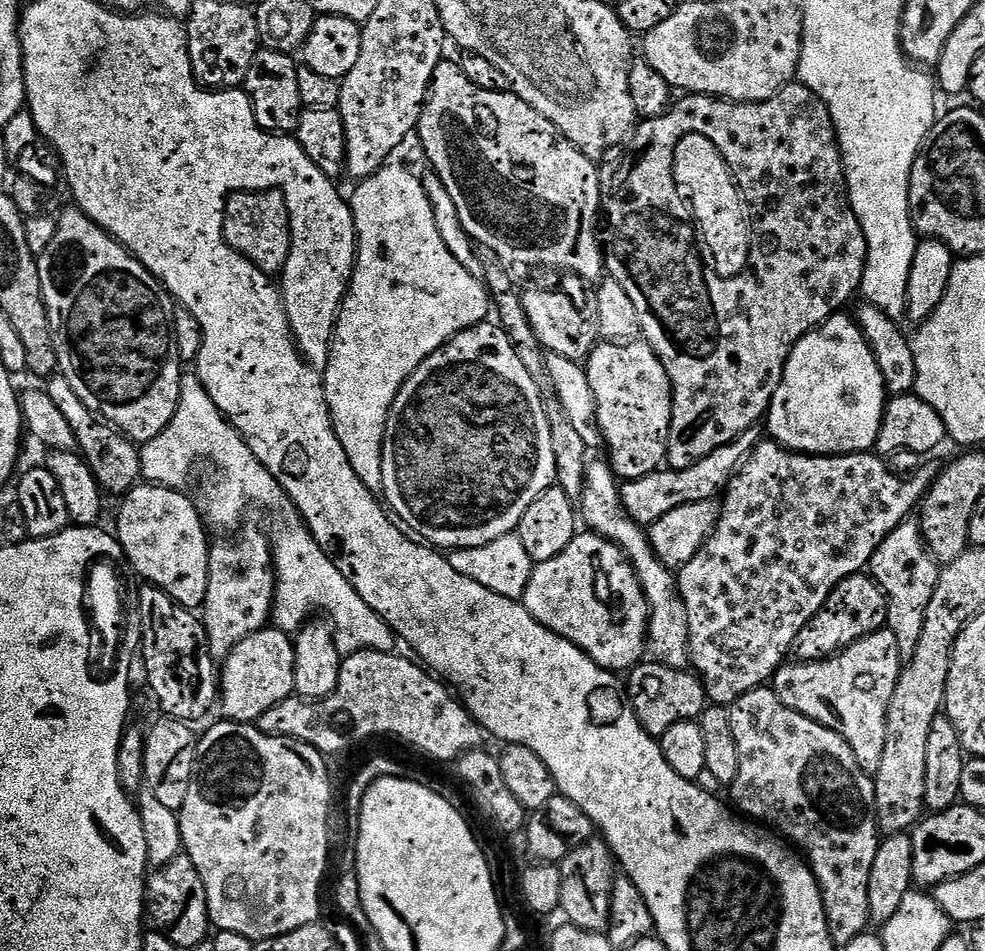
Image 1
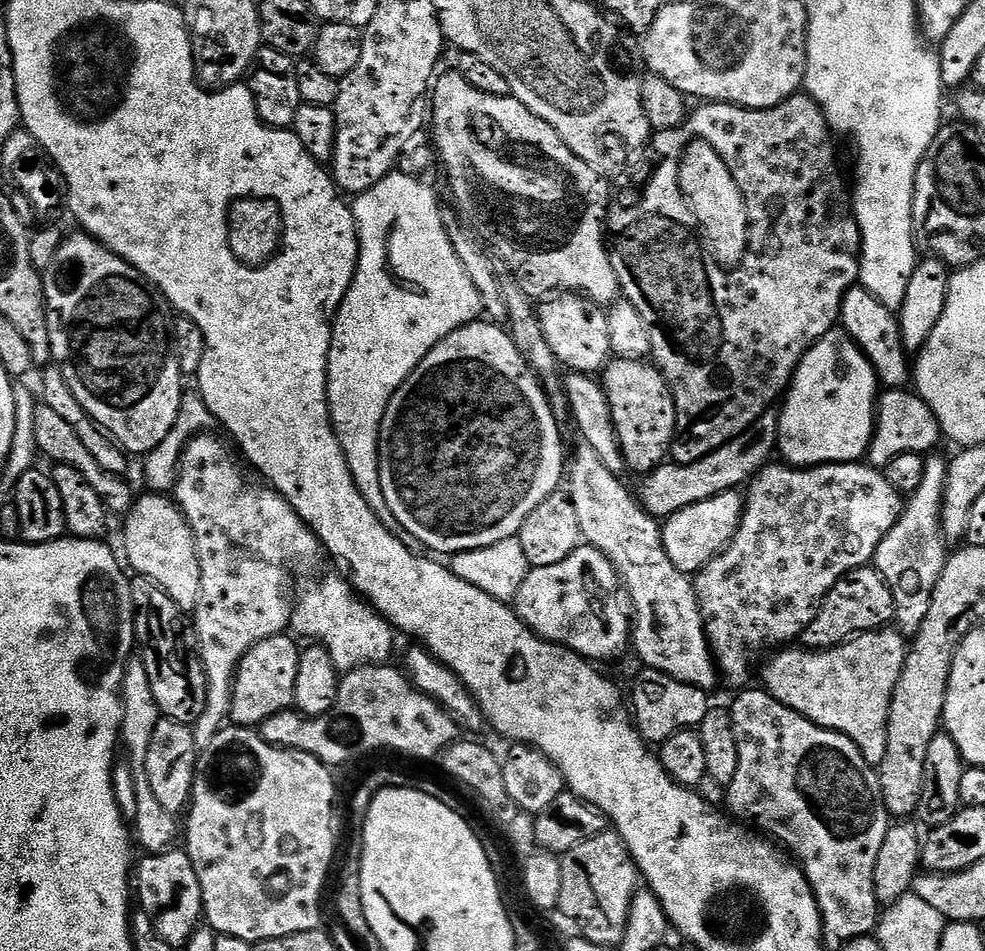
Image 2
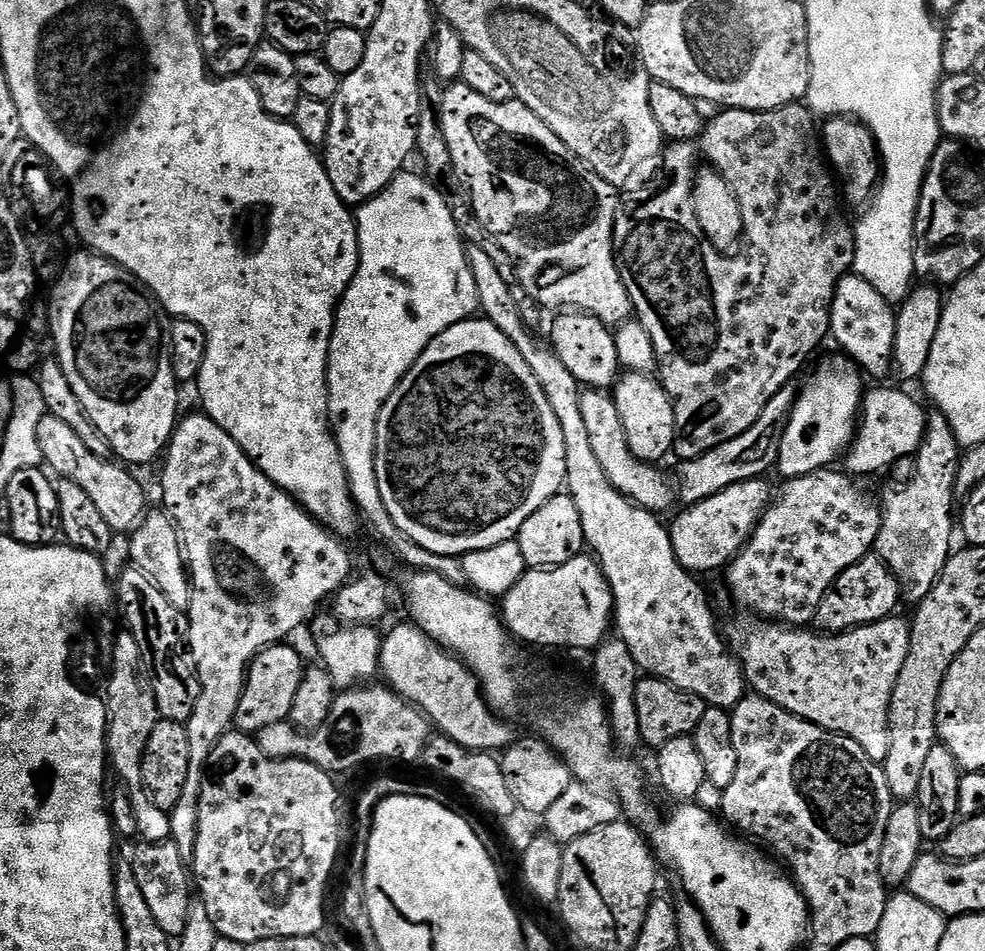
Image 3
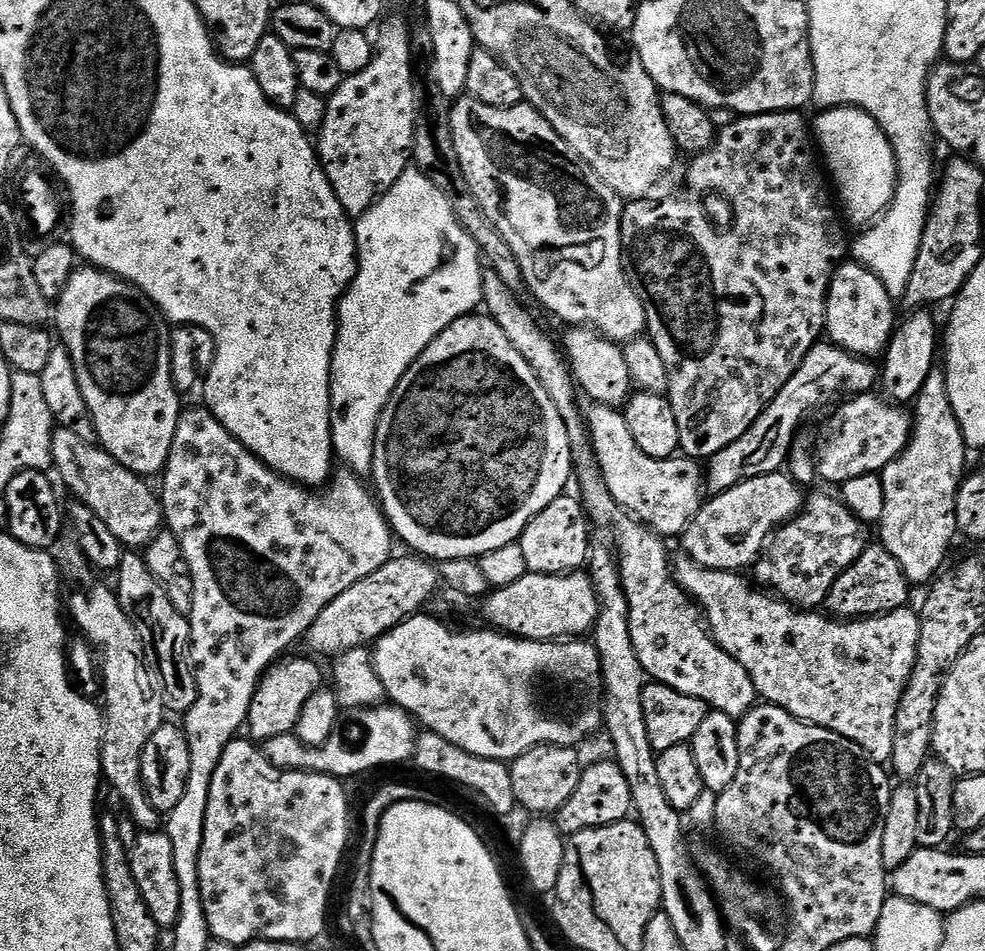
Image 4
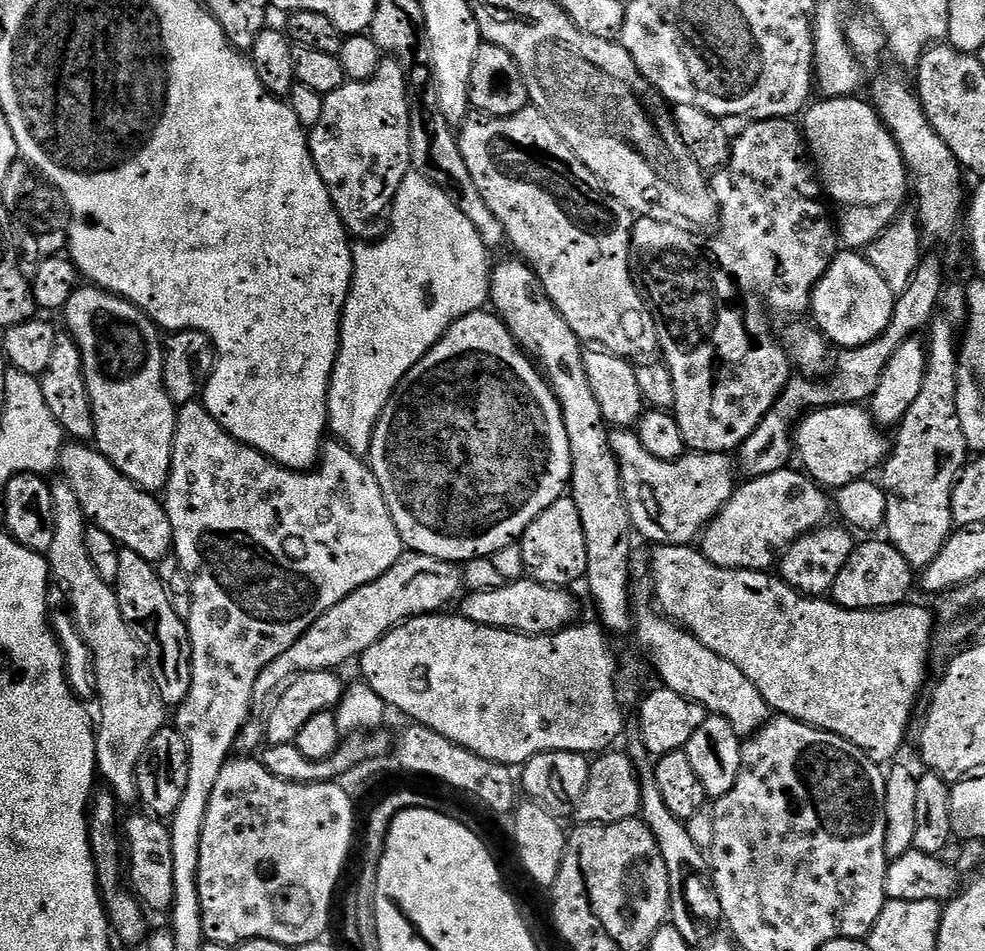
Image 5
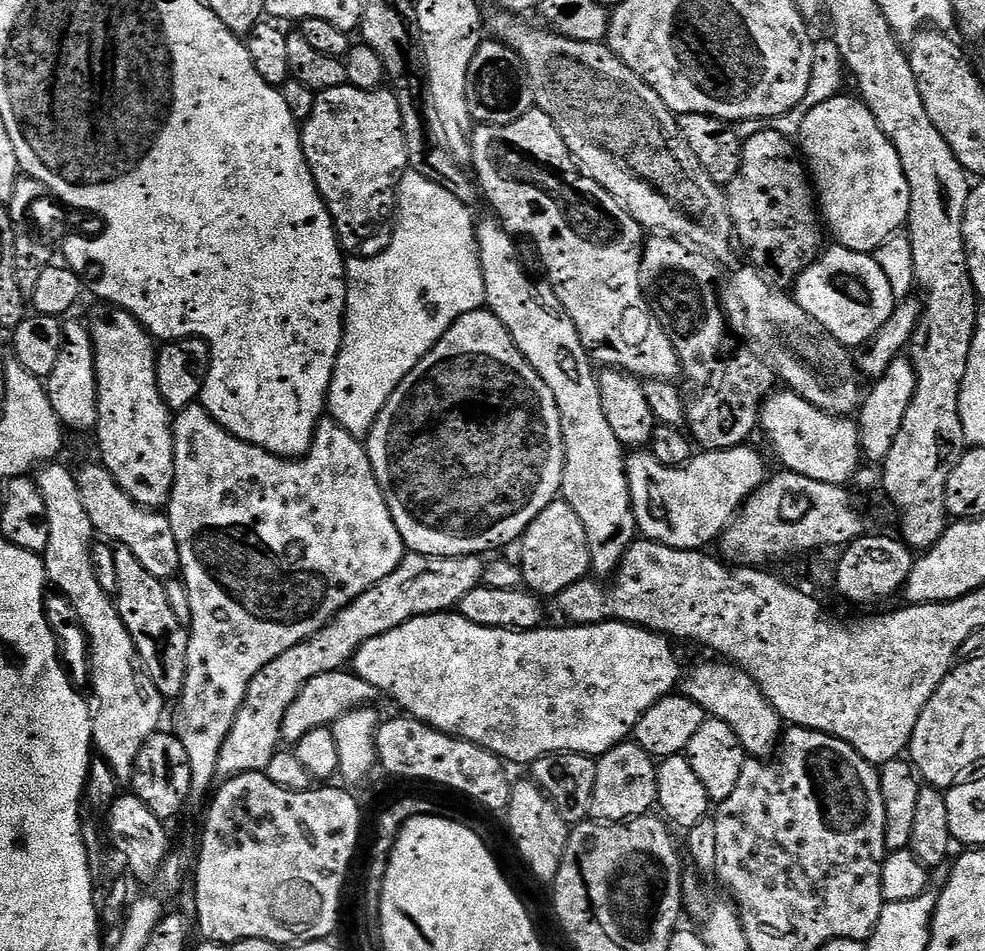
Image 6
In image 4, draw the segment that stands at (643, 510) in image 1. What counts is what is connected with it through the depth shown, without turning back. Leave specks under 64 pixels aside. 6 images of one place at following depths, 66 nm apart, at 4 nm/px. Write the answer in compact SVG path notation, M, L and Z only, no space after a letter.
M817 342L802 358L802 366L790 374L790 382L778 390L774 402L762 410L760 417L738 438L738 442L730 442L726 450L718 450L706 464L706 488L709 493L725 492L750 478L758 478L762 474L779 472L788 463L792 454L792 446L797 443L796 431L800 428L804 416L819 410L823 404L831 402L835 396L851 398L873 391L878 384L878 368L871 359L847 352L839 344Z

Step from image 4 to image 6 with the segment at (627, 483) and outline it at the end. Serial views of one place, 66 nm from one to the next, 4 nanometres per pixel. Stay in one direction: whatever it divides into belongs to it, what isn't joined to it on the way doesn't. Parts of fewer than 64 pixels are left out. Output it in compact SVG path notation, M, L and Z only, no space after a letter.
M748 447L700 450L682 466L666 466L648 450L633 451L626 463L639 535L662 546L691 552L715 545L745 502L764 485L764 460Z

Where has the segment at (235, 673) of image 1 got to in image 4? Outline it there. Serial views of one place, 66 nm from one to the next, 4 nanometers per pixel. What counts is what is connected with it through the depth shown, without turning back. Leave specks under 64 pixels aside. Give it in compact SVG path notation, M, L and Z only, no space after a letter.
M281 659L273 663L256 685L256 693L250 702L246 732L253 741L263 742L270 738L278 738L287 732L295 733L298 714L302 714L302 706L306 706L306 698L313 696L325 683L326 676L312 660Z

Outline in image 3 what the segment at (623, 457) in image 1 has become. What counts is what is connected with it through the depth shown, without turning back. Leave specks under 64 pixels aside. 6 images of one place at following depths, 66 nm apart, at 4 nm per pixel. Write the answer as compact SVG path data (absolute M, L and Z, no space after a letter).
M625 371L614 385L614 399L618 418L622 418L622 430L626 430L626 442L630 442L630 450L638 459L656 464L667 452L675 449L676 423L672 399L655 375Z

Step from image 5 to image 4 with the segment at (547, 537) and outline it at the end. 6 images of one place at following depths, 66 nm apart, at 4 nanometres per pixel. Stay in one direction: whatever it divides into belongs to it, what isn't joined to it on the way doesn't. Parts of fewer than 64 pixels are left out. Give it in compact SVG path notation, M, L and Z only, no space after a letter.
M565 494L554 498L554 502L550 502L546 510L534 514L526 530L522 530L518 542L522 546L522 555L526 557L529 572L563 576L570 572L581 571L587 565L594 532L590 527L588 513L584 511L583 503L575 495L573 496Z

